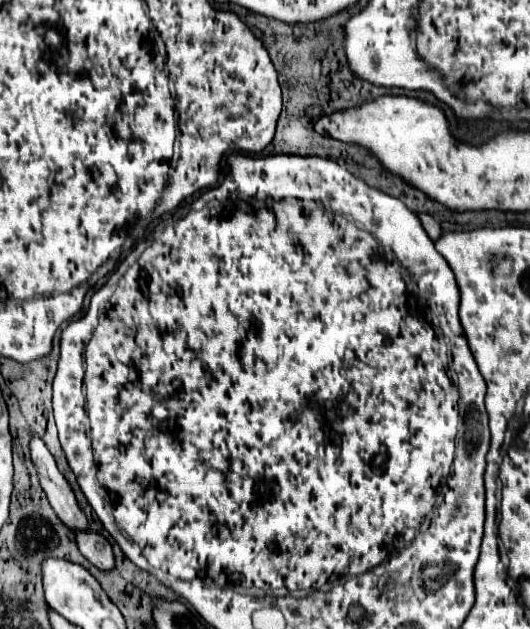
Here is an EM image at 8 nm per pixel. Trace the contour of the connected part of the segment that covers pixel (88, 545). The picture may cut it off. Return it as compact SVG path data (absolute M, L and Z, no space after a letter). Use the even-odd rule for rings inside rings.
M76 530L74 532L78 548L82 552L82 556L92 562L96 568L100 570L112 570L114 568L114 554L112 554L112 546L110 542L94 532L94 530Z

